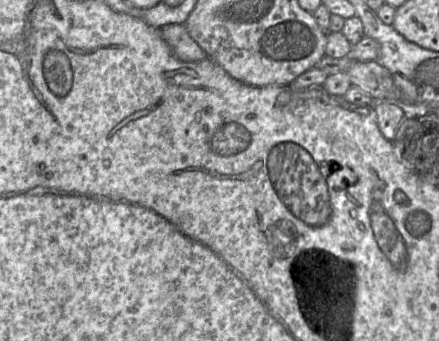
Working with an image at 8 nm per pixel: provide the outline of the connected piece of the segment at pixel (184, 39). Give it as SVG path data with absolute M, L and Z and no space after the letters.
M185 24L165 25L159 28L159 32L177 59L197 62L208 58L205 51L189 35Z

